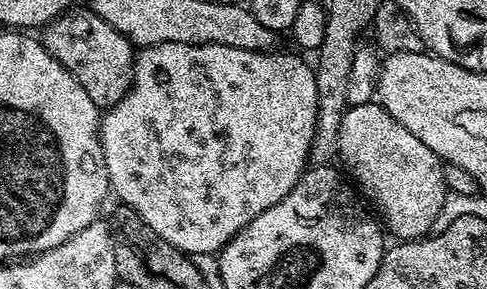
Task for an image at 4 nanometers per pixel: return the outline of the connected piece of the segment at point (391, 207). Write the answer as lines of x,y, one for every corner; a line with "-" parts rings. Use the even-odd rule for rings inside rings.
376,100
349,105
342,116
338,144
338,158
341,163
344,161
347,177
362,194
364,189
363,197
369,203
372,201
376,205
375,213
382,219
387,233
391,237
393,234
396,240
425,237
434,220
438,220
438,212
442,212
442,204
449,195
448,185
444,182
445,163
440,157
430,152
414,132
402,128
402,124
398,124
398,120
394,120
394,116
390,116
390,112
386,112

